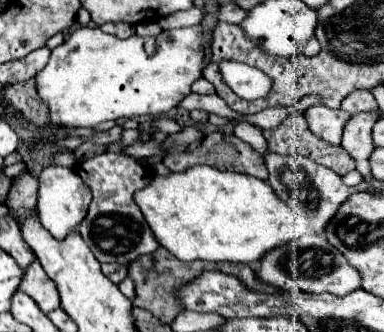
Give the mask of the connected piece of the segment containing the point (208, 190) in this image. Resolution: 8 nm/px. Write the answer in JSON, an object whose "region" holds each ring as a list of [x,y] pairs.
{"region":[[[211,166],[155,176],[145,190],[135,194],[135,202],[159,244],[183,262],[199,258],[257,264],[263,254],[313,232],[307,214],[285,206],[267,182],[239,172],[221,172]]]}

